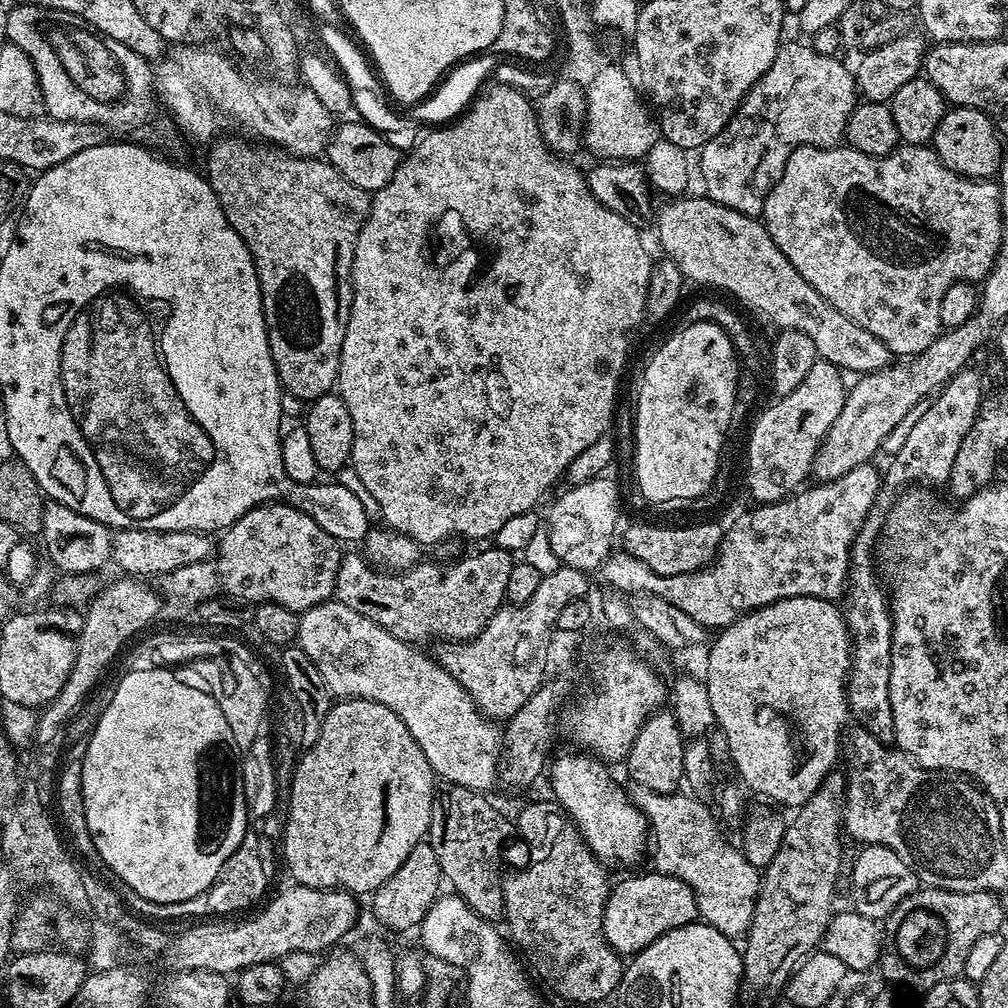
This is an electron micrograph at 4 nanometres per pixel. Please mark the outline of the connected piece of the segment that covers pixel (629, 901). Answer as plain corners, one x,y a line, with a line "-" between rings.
647,870
641,876
628,876
625,880
620,880
611,885
606,910
604,911
604,933
606,942
621,957
631,958
637,952
641,952
650,942
654,942
662,934
666,934
675,928
681,928
687,924
697,923
700,911
694,890
686,882
682,882
676,876
667,876
665,872

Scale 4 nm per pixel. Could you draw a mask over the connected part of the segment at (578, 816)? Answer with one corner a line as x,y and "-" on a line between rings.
584,750
564,752
556,761
551,761
552,792
557,796
559,807
568,813
576,828
584,835
592,853
605,866
612,864
636,864
644,856
644,847
650,844
650,821
639,807
632,805
632,800
620,789
615,778
608,773
609,765
605,761

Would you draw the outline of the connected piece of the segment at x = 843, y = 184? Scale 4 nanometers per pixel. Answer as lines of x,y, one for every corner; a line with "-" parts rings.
809,144
802,145
786,162
782,170
782,178
772,187
770,194
764,203
762,223
767,228
770,238
786,254
790,266
830,302
846,318
858,322
862,330
870,330
874,338
881,340
885,346
897,357
911,358
918,353
924,352
930,342
941,335
942,325
939,320
939,307
942,306
942,296
954,283
960,281
980,282
987,277
996,258
1000,254
1000,243
1002,242
1002,230
1006,226
1005,220
1000,213
1000,186
992,180
969,180
966,176
959,176
954,170
950,170
937,158
931,147
919,144
901,146
889,156
871,156
862,154
857,148
847,146
833,146
830,148
815,148

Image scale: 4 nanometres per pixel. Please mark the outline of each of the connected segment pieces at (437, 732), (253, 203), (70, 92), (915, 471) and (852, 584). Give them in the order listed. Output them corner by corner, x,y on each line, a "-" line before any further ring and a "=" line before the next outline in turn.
335,598
306,609
299,613
299,617
300,625
296,635
298,647
309,656
311,662
314,662
333,697
373,700
394,710
394,714
402,718
406,730
410,730
414,742
418,742
422,754
426,754
426,762
430,762
433,773
439,779
441,776
444,782
473,788
475,792
484,792
498,780
502,732
497,721
489,720
477,708
472,695
445,668
436,663
429,653
427,656
426,653
420,652
424,650
419,647
394,638
394,634
370,622
370,618
362,618
358,610
350,610
350,606
=
236,135
237,137
226,136
217,139
207,149
209,152
206,179
214,190
230,226
234,226
234,230
248,247
248,253
251,254
256,267
256,277
260,283
260,297
264,307
264,325
268,331
268,345
283,391
287,395
289,392
290,395
297,396
298,399
304,400
303,402
311,402
320,396
329,395
338,384
340,351
346,334
348,315
352,309
352,259
358,242
358,234
362,230
365,218
368,217
370,196
358,186
346,182
346,178
342,178
342,174
338,174
336,167
328,163
327,159
294,156
291,152
284,151
283,148
269,146
263,142
253,142
251,139
241,138
239,135
=
24,2
17,8
8,8
6,22
8,40
18,46
30,58
34,70
38,74
38,82
42,90
45,113
53,120
77,120
83,124
99,124
105,129
124,128
128,124
128,132
133,141
148,142
153,136
160,144
168,144
172,140
172,132
156,120
152,124
152,115
158,108
158,100
154,95
154,68
134,50
122,46
122,42
114,42
114,38
102,36
94,28
89,28
84,21
74,14
59,12
53,8
34,6
=
964,369
943,385
934,398
932,408
913,427
898,453
891,455
890,464
888,468
885,467
882,476
885,487
894,486
902,490
915,484
942,486
947,483
950,469
954,466
955,455
961,449
963,438
966,438
966,434
976,421
984,397
982,382
973,370
=
869,518
858,530
850,550
848,563
848,582
846,595
842,600
844,621
848,624
848,632
852,636
852,668
848,672
848,714
859,727
864,728
878,742
891,745
896,739
894,730
894,710
890,710
890,658
892,657
892,617
889,605
886,603
886,592
880,589
881,579
874,567
874,549
878,544
878,537
882,528
875,519

